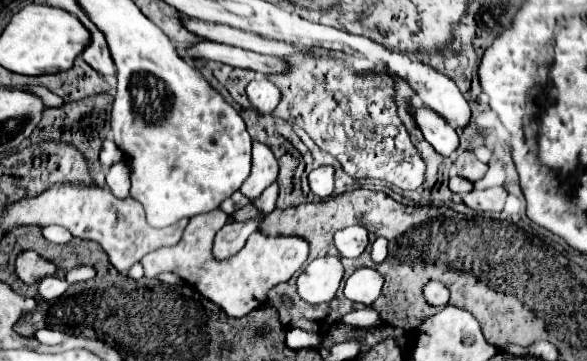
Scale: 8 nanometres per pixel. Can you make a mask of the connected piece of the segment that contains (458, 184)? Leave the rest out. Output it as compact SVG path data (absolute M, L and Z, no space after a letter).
M454 176L449 180L449 188L455 193L468 193L473 190L473 184L464 178Z

